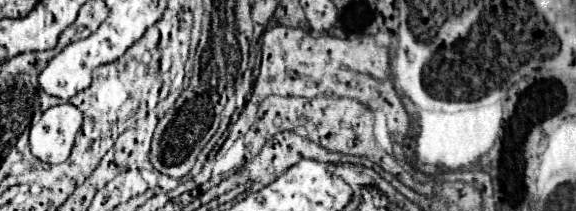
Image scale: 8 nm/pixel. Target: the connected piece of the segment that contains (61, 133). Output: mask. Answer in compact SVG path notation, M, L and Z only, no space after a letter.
M71 103L47 109L37 125L31 127L31 153L47 163L63 163L83 125L83 113Z

